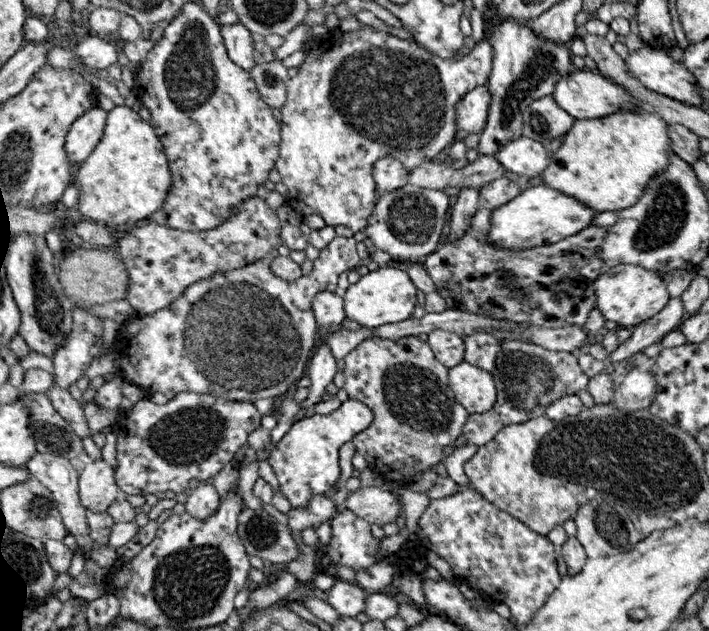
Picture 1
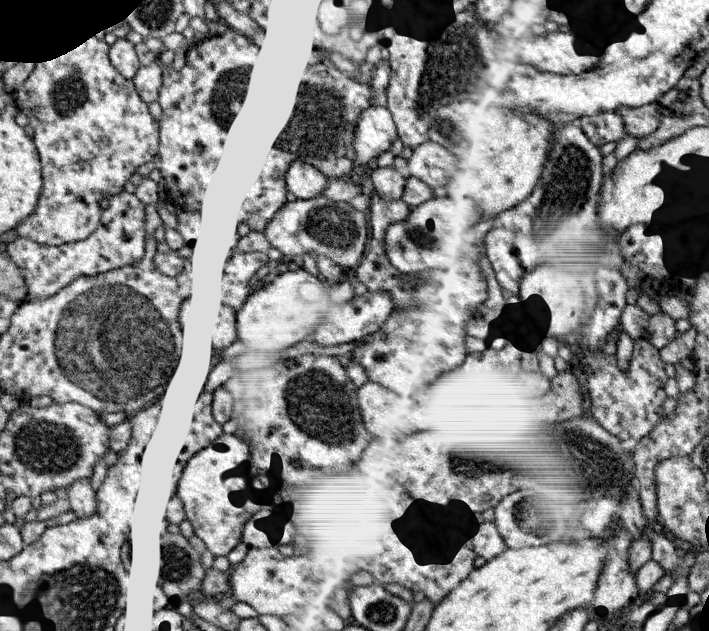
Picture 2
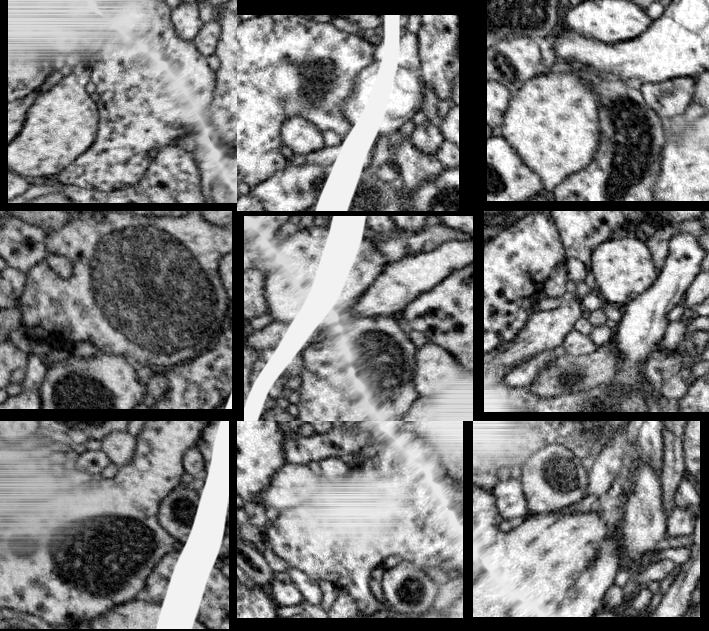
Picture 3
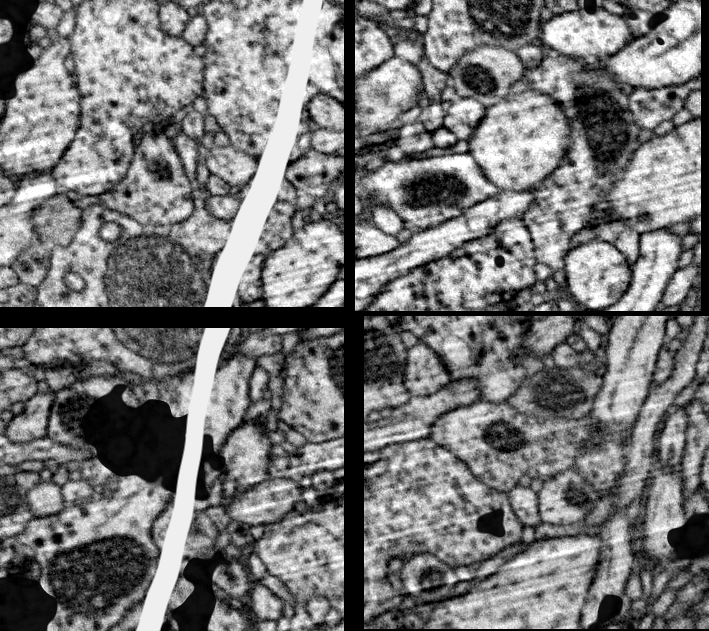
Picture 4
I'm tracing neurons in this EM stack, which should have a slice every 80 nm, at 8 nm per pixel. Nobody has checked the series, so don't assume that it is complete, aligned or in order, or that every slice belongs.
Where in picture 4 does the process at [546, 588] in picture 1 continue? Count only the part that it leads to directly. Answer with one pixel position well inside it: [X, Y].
[419, 499]

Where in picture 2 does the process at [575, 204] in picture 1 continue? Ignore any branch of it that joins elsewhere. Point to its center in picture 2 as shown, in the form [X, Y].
[439, 234]

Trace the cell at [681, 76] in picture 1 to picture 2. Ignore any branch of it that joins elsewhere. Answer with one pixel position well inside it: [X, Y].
[561, 53]

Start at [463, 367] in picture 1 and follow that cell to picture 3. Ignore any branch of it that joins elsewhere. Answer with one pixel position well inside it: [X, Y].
[437, 373]

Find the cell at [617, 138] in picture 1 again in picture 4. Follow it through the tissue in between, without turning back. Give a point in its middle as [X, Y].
[521, 138]

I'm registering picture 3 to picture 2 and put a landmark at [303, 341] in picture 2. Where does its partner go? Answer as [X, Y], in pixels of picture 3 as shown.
[362, 305]

